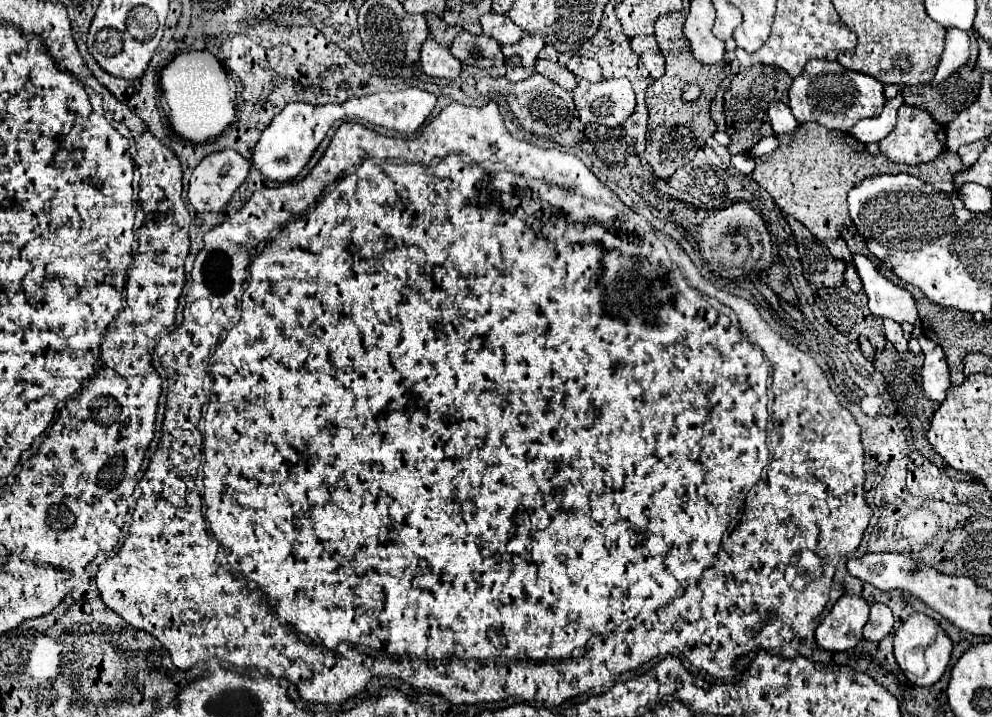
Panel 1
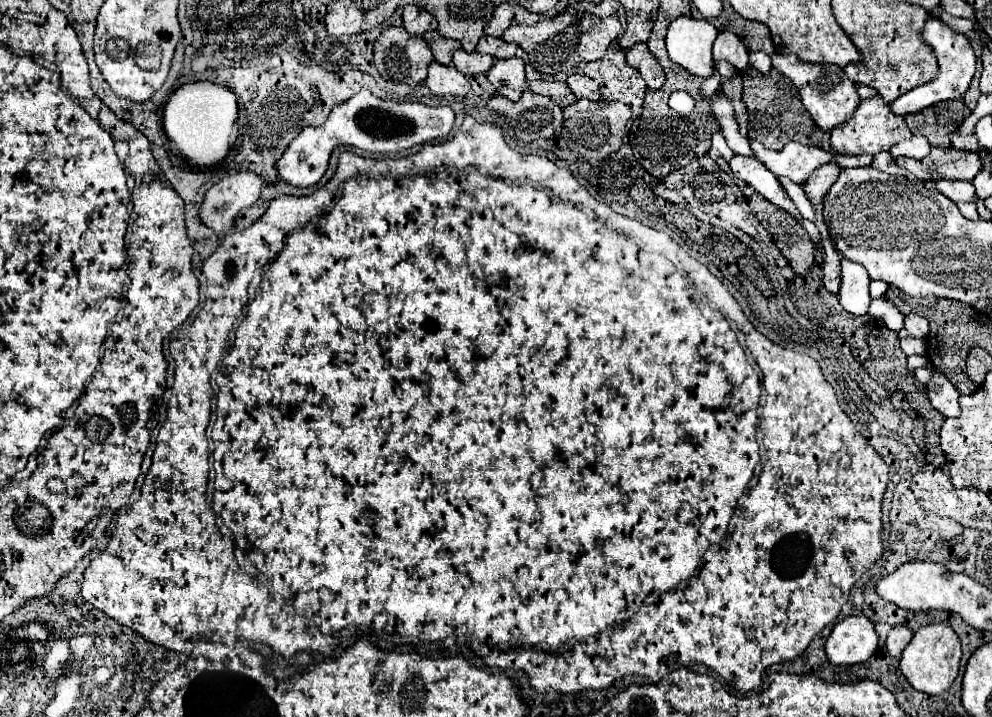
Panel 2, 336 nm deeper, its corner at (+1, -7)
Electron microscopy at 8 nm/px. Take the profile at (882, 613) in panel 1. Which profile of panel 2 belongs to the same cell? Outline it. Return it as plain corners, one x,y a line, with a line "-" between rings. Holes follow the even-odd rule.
894,626
890,632
888,632
888,638
886,638
886,652
890,654
890,656
900,656
900,652
902,652
902,648
910,642
910,638
912,638
912,630
908,630
906,626

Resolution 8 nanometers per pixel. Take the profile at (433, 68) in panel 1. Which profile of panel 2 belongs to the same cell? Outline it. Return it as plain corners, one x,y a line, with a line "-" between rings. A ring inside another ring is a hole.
438,62
430,64
426,86
436,96
466,96
470,90
470,82
462,72
458,72
454,66
442,66

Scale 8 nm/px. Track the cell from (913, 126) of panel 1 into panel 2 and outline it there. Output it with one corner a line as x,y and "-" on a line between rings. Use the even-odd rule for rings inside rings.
874,96
870,100
862,100
854,112
854,116
846,122
846,126
836,128
832,132
832,150
842,156
860,156
860,154
878,154
890,152
890,148
906,138
912,138
910,128
904,122
904,116
896,116
888,104
884,104
882,96

